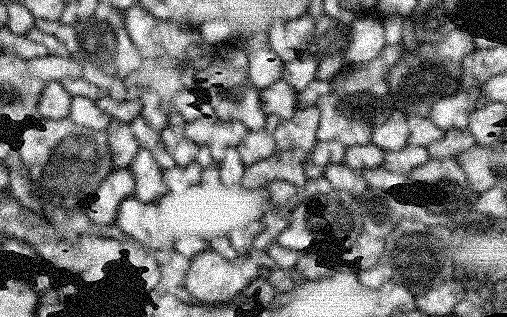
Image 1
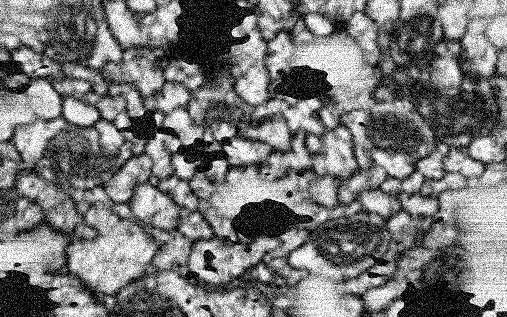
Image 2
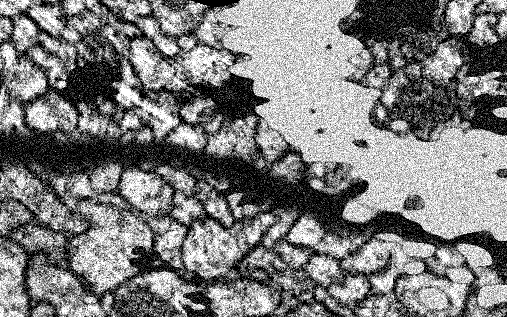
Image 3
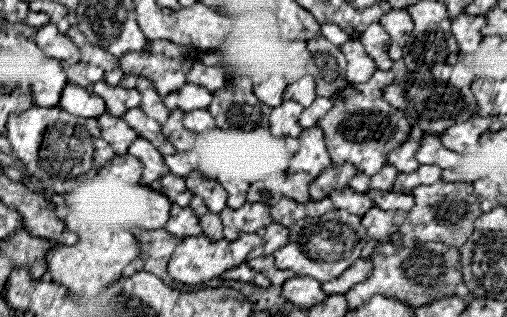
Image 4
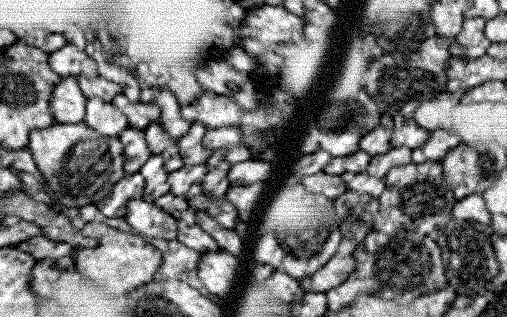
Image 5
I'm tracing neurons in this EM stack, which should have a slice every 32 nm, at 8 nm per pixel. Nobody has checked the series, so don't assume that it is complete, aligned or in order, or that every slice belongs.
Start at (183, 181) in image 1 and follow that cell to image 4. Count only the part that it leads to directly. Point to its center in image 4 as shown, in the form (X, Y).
(182, 164)

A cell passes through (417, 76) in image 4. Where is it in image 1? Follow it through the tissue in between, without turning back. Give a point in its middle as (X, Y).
(420, 77)

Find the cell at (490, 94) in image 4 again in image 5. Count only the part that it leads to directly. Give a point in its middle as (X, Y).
(466, 73)

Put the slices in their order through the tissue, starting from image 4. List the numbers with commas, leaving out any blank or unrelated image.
4, 2, 5, 3, 1

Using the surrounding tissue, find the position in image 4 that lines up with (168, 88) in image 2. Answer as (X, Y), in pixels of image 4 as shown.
(190, 88)

